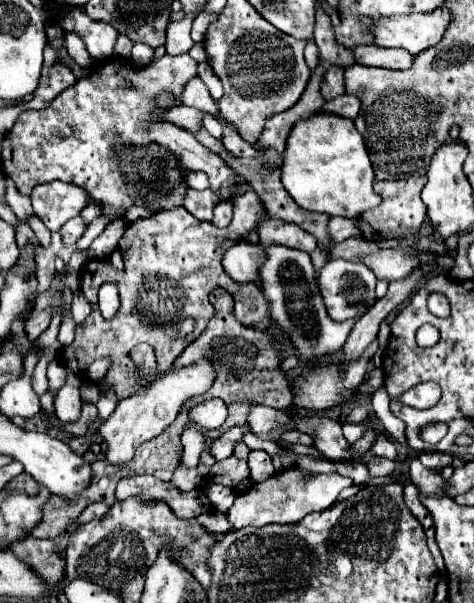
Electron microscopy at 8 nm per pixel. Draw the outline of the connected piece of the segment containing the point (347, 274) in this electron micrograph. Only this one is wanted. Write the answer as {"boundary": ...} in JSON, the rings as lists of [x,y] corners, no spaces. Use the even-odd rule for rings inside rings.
{"boundary":[[[330,259],[320,271],[318,285],[324,297],[328,315],[338,323],[362,317],[376,303],[376,293],[374,293],[376,277],[366,265],[360,265],[360,263],[350,263],[344,259]]]}

